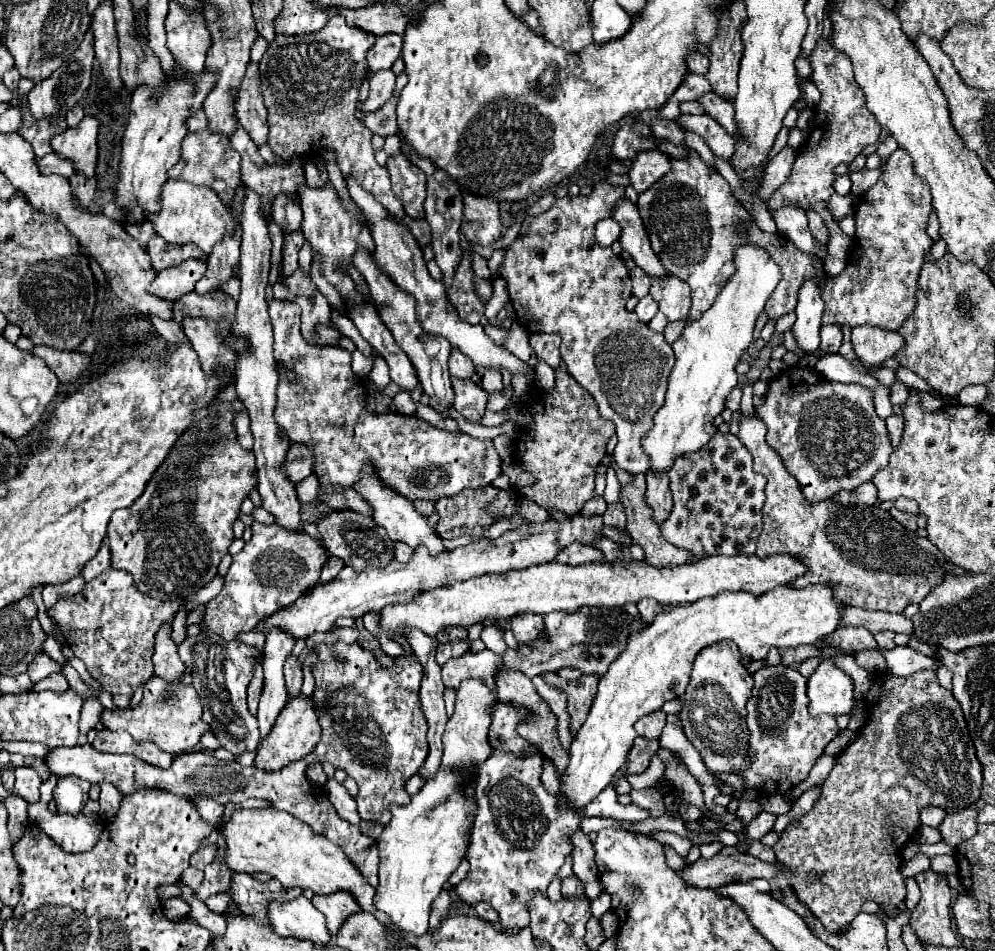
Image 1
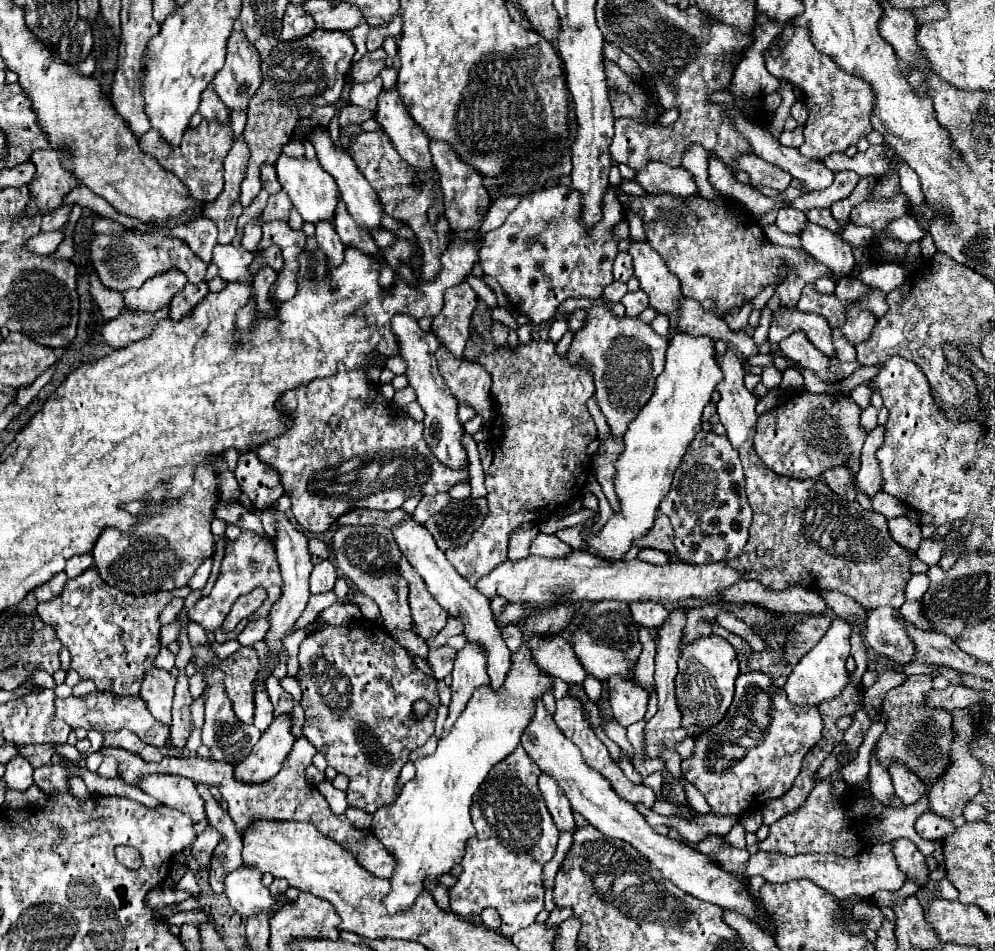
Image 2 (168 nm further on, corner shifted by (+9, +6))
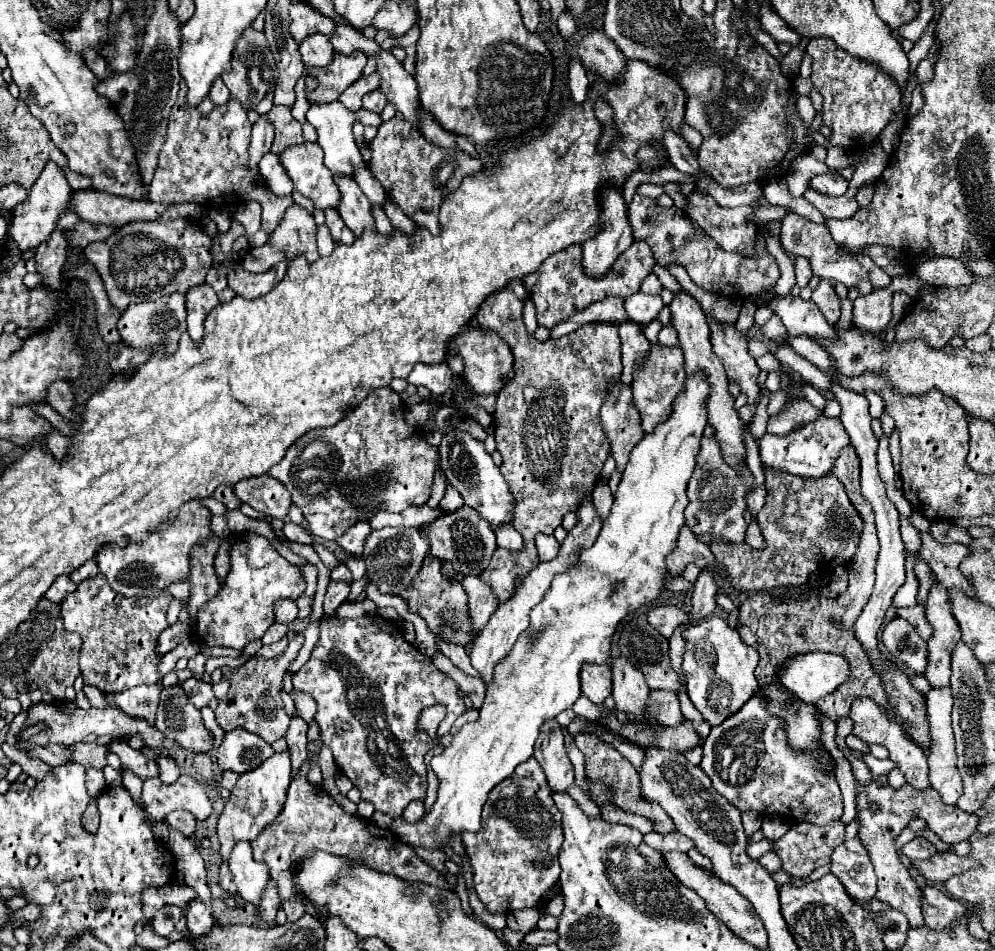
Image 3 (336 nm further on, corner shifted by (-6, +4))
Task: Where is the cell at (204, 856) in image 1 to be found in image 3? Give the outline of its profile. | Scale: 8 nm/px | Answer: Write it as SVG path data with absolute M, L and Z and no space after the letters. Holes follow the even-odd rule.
M282 751L282 753L274 753L260 767L240 775L238 783L234 785L234 789L230 793L230 801L226 803L226 807L218 819L220 855L224 861L230 857L230 853L238 841L252 841L254 837L258 837L260 829L264 829L264 825L272 823L276 813L280 813L288 785L290 785L290 773L292 773L290 751Z

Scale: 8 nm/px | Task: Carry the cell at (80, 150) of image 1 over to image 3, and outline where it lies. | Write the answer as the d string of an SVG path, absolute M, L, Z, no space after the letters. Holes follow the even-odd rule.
M48 161L46 167L44 167L44 171L40 173L38 181L30 187L28 199L26 199L24 203L16 205L16 209L12 211L10 235L12 235L12 239L16 241L16 245L18 245L20 249L38 247L42 241L46 241L46 239L50 237L50 233L56 229L56 223L58 223L60 215L68 211L72 191L74 191L74 189L70 189L64 171L62 171L58 165L54 165L52 161Z

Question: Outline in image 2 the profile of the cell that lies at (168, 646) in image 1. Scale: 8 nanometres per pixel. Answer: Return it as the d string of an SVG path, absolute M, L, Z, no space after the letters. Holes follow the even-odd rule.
M149 669L141 683L141 699L147 703L149 713L163 725L171 727L171 703L173 703L175 677L165 669Z

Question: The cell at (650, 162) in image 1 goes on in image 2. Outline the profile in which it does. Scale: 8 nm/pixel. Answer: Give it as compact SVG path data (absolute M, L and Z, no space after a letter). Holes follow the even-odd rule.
M649 163L645 169L637 173L637 183L651 195L657 193L671 193L677 195L679 199L689 199L693 195L699 195L699 189L693 181L693 175L679 167L667 167L665 163Z

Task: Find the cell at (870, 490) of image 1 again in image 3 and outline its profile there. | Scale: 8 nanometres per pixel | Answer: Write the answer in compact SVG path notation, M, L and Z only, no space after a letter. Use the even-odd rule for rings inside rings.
M852 445L848 449L844 449L844 453L840 453L840 457L836 459L836 463L832 467L832 475L836 475L840 479L840 483L846 487L846 493L848 493L852 505L858 509L858 513L864 519L864 531L860 537L860 545L856 549L854 559L850 561L848 591L836 599L818 597L814 593L804 593L804 597L784 597L784 599L756 593L740 605L736 629L740 633L740 639L760 653L760 663L756 667L758 685L776 683L780 669L792 657L806 655L810 651L844 653L852 665L852 673L850 673L848 683L840 685L840 689L836 689L836 693L818 701L818 709L826 717L838 721L838 719L850 715L850 707L852 707L852 701L856 701L856 697L868 697L868 699L880 703L880 707L888 707L888 699L886 699L886 691L882 687L882 679L872 671L872 665L870 665L866 653L860 649L860 645L856 645L856 639L852 637L852 625L872 593L874 565L878 559L878 537L876 537L876 527L874 527L874 513L872 513L872 507L868 505L868 501L860 493L860 461L858 461Z

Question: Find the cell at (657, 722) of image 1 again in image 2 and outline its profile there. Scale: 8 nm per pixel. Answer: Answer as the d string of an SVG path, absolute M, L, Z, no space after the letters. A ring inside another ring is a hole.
M613 675L607 679L609 683L609 705L613 709L613 717L619 725L629 727L641 721L647 713L649 693L629 679L621 679L621 675Z

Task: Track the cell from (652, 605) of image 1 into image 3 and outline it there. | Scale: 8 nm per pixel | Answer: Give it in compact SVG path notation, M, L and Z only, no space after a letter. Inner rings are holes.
M656 605L656 607L650 607L646 615L648 615L650 625L658 633L662 633L664 637L670 637L676 625L688 621L688 615L680 607L674 607L674 605Z

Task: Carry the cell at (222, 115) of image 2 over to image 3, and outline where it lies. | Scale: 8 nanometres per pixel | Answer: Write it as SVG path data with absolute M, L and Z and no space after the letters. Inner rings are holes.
M216 79L216 81L214 81L208 97L212 99L212 103L214 103L216 107L218 107L218 105L226 105L226 101L230 99L230 93L228 93L228 87L222 83L222 79Z

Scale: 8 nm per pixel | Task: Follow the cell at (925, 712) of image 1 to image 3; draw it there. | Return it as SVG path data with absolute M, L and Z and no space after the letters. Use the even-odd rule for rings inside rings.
M842 819L822 825L822 827L818 827L814 823L796 823L790 827L790 831L782 839L774 841L772 847L776 849L778 857L782 859L782 869L786 873L790 873L794 877L806 877L816 867L826 865L830 861L830 855L836 849L836 845L840 845L844 841L844 831L846 831L846 825Z

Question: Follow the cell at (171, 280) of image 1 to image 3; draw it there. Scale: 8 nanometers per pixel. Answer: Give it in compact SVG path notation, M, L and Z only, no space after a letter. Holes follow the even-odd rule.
M172 293L164 295L156 301L146 303L136 303L128 305L128 309L122 313L118 321L118 331L120 339L132 347L148 347L148 345L158 345L162 341L168 343L168 349L176 347L176 341L180 339L180 333L186 331L186 295L184 293Z

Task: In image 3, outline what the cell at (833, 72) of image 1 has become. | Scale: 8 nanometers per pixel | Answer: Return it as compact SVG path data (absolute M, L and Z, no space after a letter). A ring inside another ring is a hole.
M812 37L806 45L806 53L812 57L812 83L824 97L822 121L832 129L828 143L844 149L872 145L900 105L902 93L898 85L876 65L854 59L824 37Z

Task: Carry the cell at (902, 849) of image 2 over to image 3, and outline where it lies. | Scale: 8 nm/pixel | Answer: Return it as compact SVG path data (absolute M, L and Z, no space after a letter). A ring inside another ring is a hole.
M914 837L910 843L906 843L902 847L902 851L904 851L904 855L908 859L930 859L930 857L934 857L938 853L936 847L924 837Z

